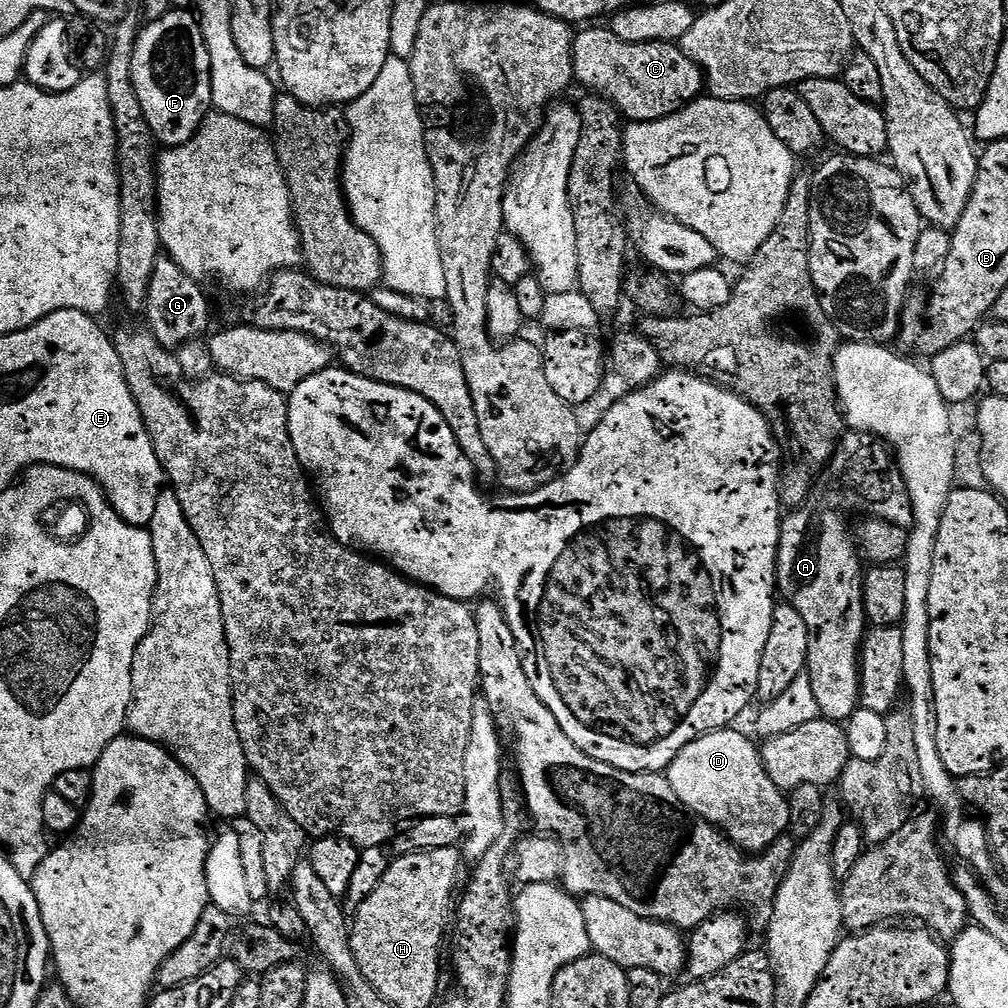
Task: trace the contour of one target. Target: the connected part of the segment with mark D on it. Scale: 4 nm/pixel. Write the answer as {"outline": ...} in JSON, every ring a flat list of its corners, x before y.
{"outline":[[735,727,720,728,717,732,707,732,694,742,687,744,666,769,666,775,674,794,693,816,701,816,709,824,719,828,733,844,748,854,759,854,770,848,779,836,789,831,788,823,794,819,789,797,770,778,760,757,760,748,752,745]]}

